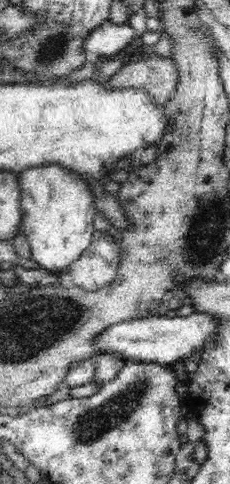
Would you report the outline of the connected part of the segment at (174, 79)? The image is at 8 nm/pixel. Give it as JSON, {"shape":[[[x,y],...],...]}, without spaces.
{"shape":[[[156,54],[144,56],[141,60],[124,64],[111,78],[114,88],[147,89],[155,105],[163,105],[178,84],[178,69],[171,57]]]}

